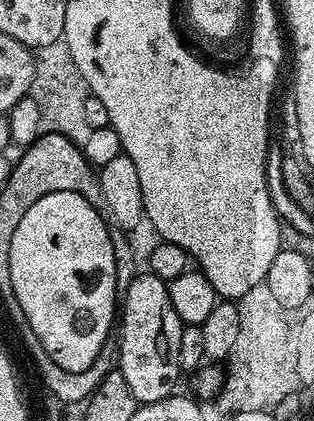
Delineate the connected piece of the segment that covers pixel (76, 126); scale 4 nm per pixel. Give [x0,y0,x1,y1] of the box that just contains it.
[31,39,92,146]

